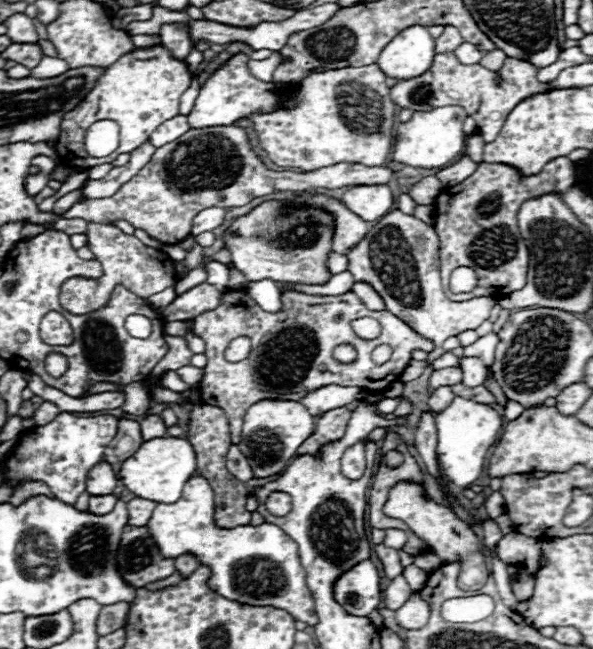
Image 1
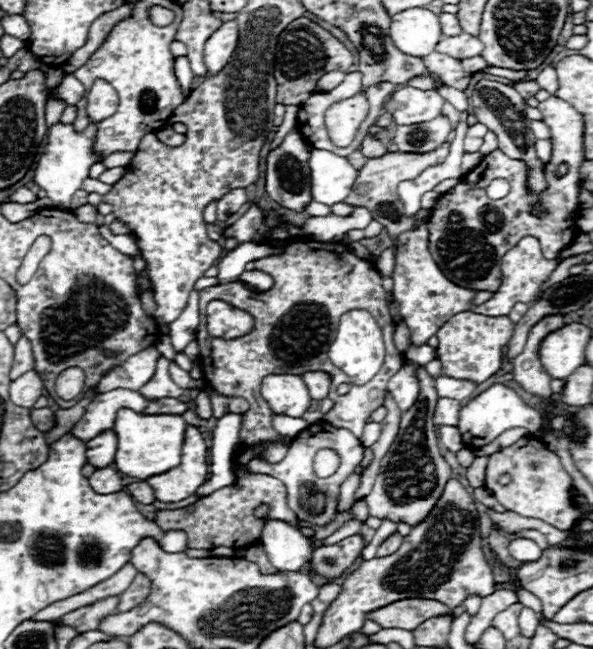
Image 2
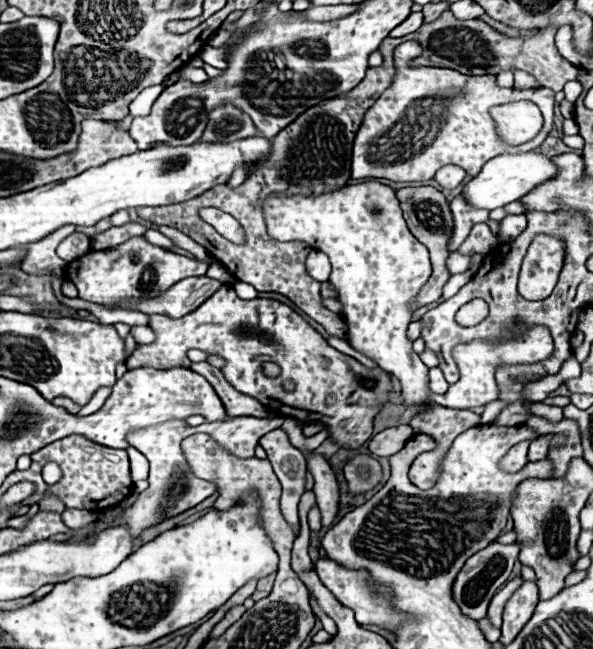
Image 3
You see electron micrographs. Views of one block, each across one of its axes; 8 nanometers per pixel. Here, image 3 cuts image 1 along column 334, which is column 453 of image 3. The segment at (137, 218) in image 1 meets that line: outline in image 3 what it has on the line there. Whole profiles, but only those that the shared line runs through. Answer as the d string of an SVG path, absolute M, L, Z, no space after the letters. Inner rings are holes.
M448 164L446 168L440 168L440 170L436 172L434 180L436 180L440 186L444 186L444 188L456 188L456 186L464 180L464 176L466 176L464 168L454 166L454 164Z

